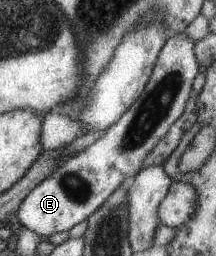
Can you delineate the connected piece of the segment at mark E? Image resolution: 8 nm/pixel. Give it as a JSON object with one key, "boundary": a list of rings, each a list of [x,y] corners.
{"boundary":[[[186,31],[166,40],[158,53],[150,79],[134,105],[107,129],[106,134],[86,149],[67,157],[58,169],[54,169],[26,195],[16,211],[23,227],[37,233],[42,239],[54,233],[70,232],[74,226],[98,211],[122,183],[144,168],[144,157],[152,153],[156,143],[168,134],[176,119],[184,114],[193,81],[199,73],[194,47]]]}

